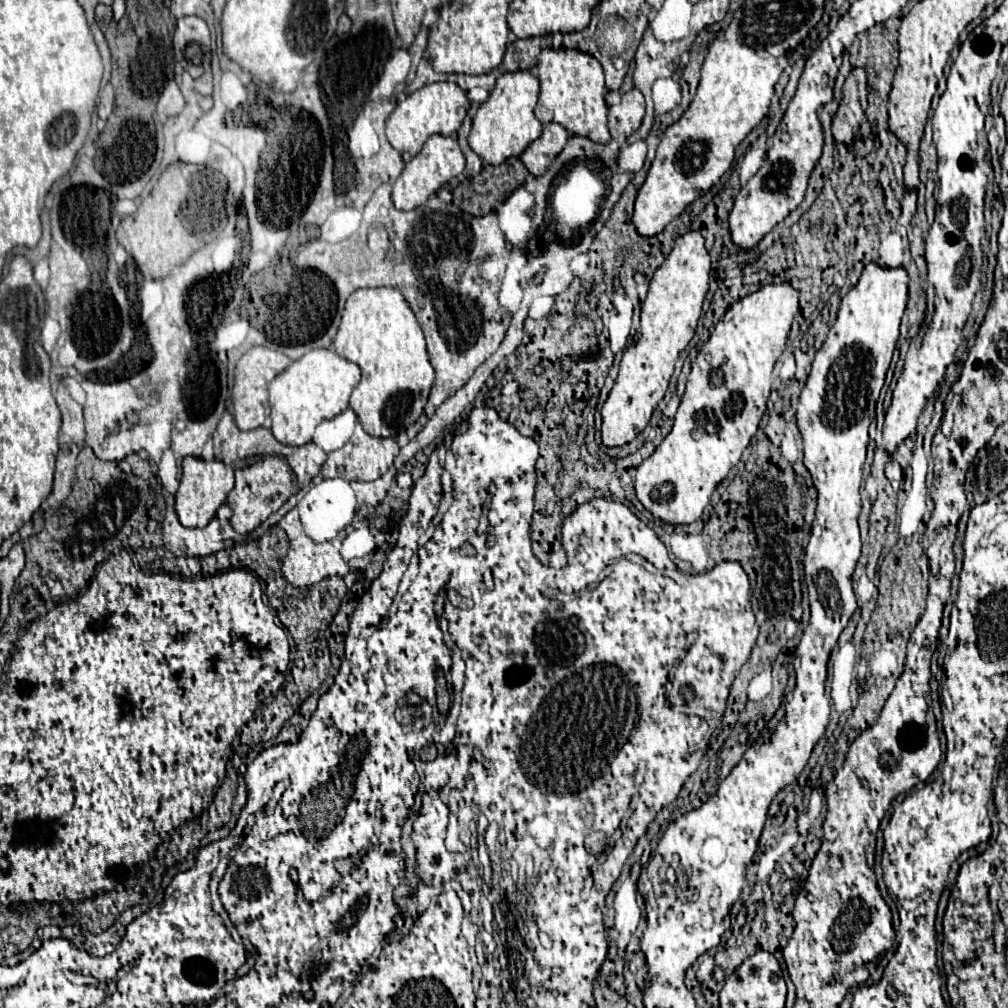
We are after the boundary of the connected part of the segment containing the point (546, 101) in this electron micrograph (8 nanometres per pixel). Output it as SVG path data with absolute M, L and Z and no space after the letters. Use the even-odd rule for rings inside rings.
M542 50L538 56L538 80L540 96L536 106L536 118L542 124L558 122L574 136L592 138L592 142L606 144L610 140L608 132L608 106L606 106L606 84L604 70L600 62L580 50Z

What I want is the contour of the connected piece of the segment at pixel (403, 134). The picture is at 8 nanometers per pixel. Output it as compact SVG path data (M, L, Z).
M436 82L436 84L422 86L420 90L402 98L396 104L394 112L386 120L386 136L398 152L410 152L412 156L416 156L432 134L454 138L466 118L468 108L470 108L470 100L466 92L452 82Z

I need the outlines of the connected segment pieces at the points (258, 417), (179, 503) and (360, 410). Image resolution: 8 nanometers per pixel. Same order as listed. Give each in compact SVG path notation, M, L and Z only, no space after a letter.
M256 346L250 348L236 364L234 372L234 388L232 388L232 404L234 404L234 418L240 430L254 430L260 428L270 416L270 406L268 406L268 384L292 364L292 360L280 352L274 352L266 346Z
M194 456L184 458L180 488L176 492L176 514L180 518L180 524L186 528L204 528L216 516L218 508L226 502L232 488L234 488L234 470L224 462L220 460L206 462Z
M362 288L352 292L342 314L334 350L362 370L362 380L350 396L350 408L368 434L374 438L394 438L420 418L434 382L434 368L426 354L424 334L398 290Z

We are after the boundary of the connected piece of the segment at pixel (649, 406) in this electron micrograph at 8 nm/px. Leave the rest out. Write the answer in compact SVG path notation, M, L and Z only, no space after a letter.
M686 232L676 240L672 252L666 256L650 280L650 290L640 314L640 334L636 342L626 348L616 384L602 408L604 446L624 446L648 426L652 412L668 390L678 354L694 336L708 292L708 282L710 254L704 246L704 238L700 232Z

